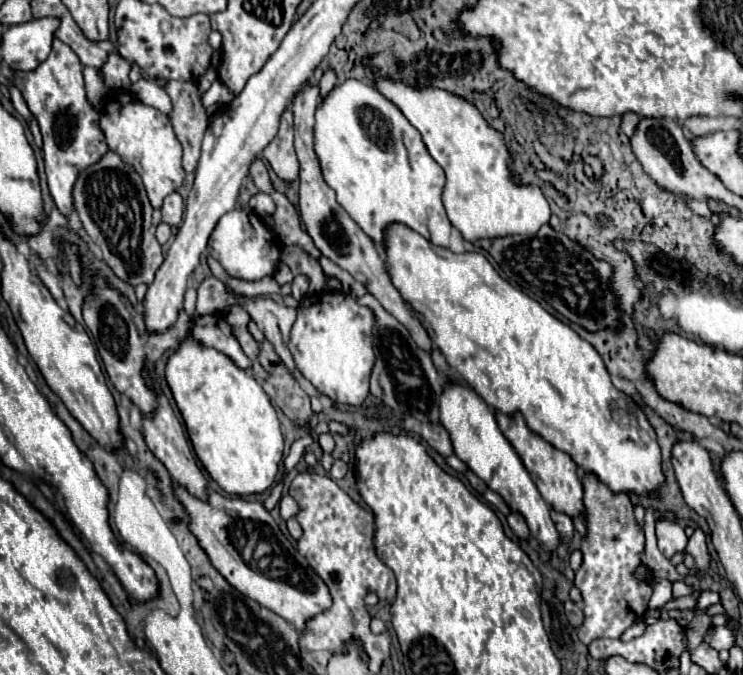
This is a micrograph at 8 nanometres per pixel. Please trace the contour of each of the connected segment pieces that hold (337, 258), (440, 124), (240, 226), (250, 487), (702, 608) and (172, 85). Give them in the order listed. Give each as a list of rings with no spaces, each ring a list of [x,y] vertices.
[[[305,87],[303,91],[299,91],[295,95],[295,99],[291,101],[291,111],[295,117],[295,151],[301,163],[301,189],[299,189],[299,215],[301,221],[307,229],[307,233],[311,235],[315,247],[329,257],[333,263],[337,263],[341,269],[349,271],[359,283],[363,283],[367,287],[367,291],[371,295],[375,295],[379,299],[379,303],[393,315],[397,317],[403,325],[407,325],[413,341],[419,345],[419,349],[423,351],[431,351],[431,339],[425,331],[425,327],[421,325],[421,321],[417,319],[417,315],[405,305],[401,293],[395,289],[385,259],[383,255],[379,255],[379,249],[375,247],[375,243],[363,233],[363,229],[351,219],[351,215],[337,203],[335,199],[335,191],[325,183],[323,173],[321,173],[321,165],[319,159],[315,155],[313,149],[313,129],[315,129],[315,111],[321,103],[319,97],[319,87]]]
[[[379,81],[377,89],[389,101],[393,101],[401,109],[401,113],[407,117],[407,121],[421,133],[429,155],[445,171],[447,181],[443,187],[443,205],[451,225],[461,231],[465,241],[479,241],[479,239],[493,239],[493,237],[507,237],[507,235],[533,235],[545,223],[549,223],[551,211],[549,211],[549,203],[545,195],[535,185],[519,187],[511,183],[509,179],[511,155],[507,153],[507,147],[503,145],[503,135],[495,133],[483,121],[481,113],[471,103],[443,89],[415,89],[399,81]]]
[[[233,209],[219,219],[217,227],[209,237],[207,251],[223,265],[227,275],[243,281],[261,281],[267,275],[273,277],[273,273],[277,271],[279,251],[273,249],[275,241],[277,239],[273,231],[259,219],[259,215],[245,209]]]
[[[187,339],[181,343],[175,355],[169,357],[165,377],[175,400],[181,417],[185,421],[189,439],[193,443],[193,449],[211,475],[211,479],[229,495],[259,495],[265,493],[277,479],[279,465],[283,461],[283,435],[279,429],[277,413],[269,401],[266,393],[263,393],[261,385],[243,369],[231,363],[229,357],[223,353],[211,349],[211,353],[205,351],[203,345]]]
[[[701,591],[699,599],[697,599],[697,605],[695,605],[693,609],[699,611],[699,613],[707,613],[707,609],[709,609],[711,605],[715,605],[715,603],[721,603],[719,593],[715,593],[715,591]]]
[[[167,81],[165,91],[171,97],[173,111],[169,121],[175,129],[179,143],[183,145],[183,169],[193,173],[199,161],[199,149],[203,133],[207,131],[209,117],[201,105],[201,95],[193,81]]]

